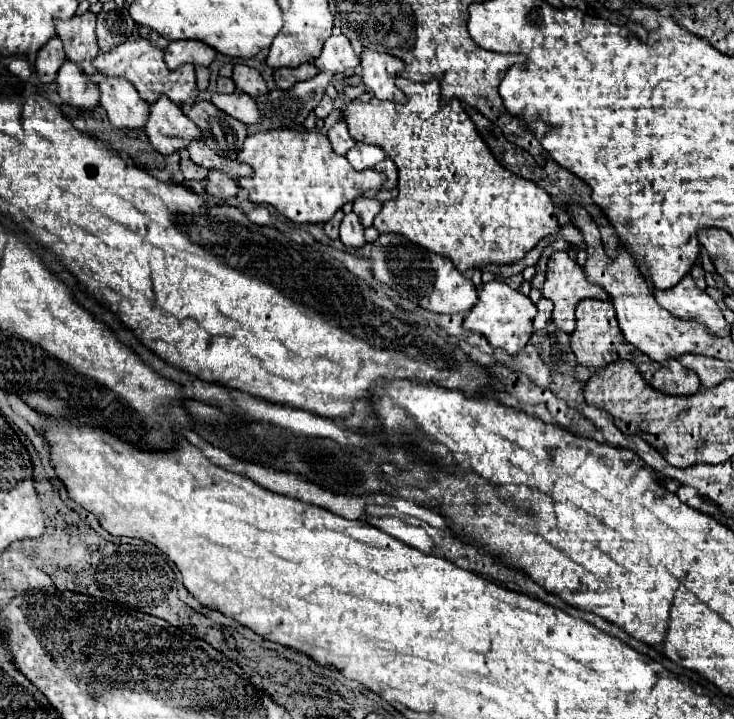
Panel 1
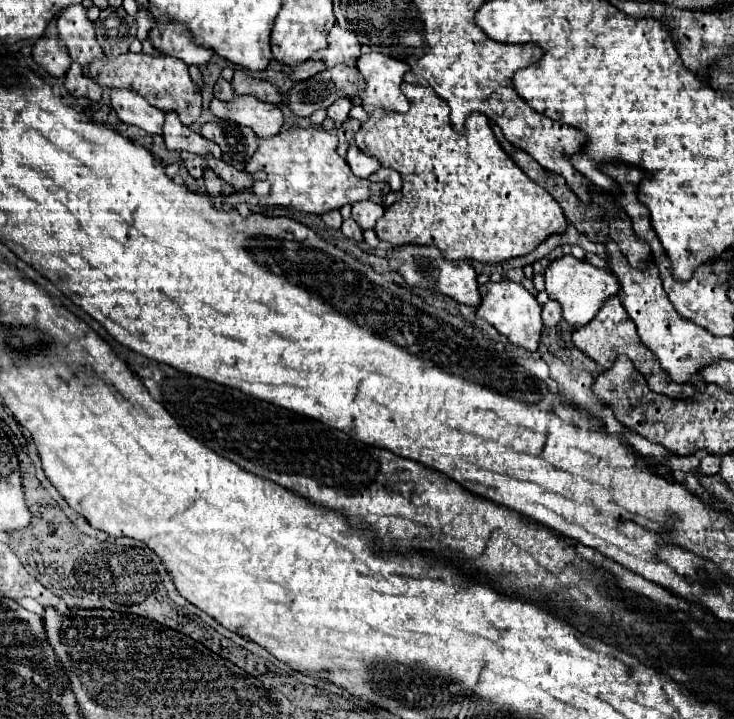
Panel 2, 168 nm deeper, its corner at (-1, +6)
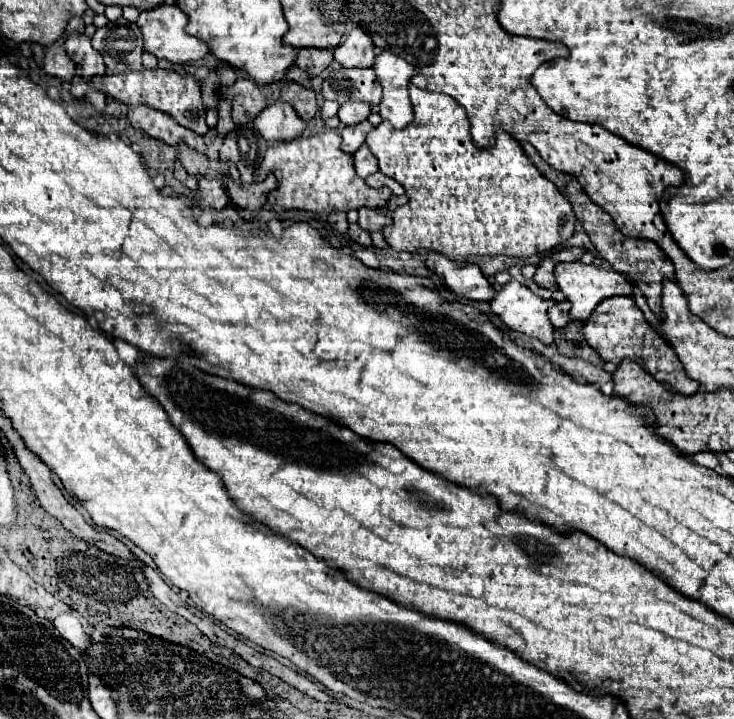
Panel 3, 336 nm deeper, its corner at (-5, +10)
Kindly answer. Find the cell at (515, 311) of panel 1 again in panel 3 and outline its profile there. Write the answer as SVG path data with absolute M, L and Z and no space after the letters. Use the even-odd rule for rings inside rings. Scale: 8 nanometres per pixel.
M517 281L495 285L495 297L491 299L493 313L497 313L507 327L537 337L545 345L553 343L555 331L547 315L549 307L553 307L553 301L545 301Z

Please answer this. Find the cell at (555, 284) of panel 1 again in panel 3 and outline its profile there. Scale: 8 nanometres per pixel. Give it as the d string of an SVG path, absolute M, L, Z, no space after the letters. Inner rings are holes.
M571 261L571 263L559 263L555 267L555 279L559 283L559 289L563 291L563 295L571 301L571 319L577 321L587 321L589 315L593 313L593 309L609 297L615 295L625 295L631 297L633 295L633 285L629 283L629 279L613 269L601 269L597 265L585 265L581 261Z

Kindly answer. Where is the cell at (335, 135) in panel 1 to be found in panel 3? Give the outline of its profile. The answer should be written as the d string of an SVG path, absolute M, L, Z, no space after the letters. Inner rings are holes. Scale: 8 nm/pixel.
M363 121L359 125L353 125L353 127L345 127L341 131L341 137L343 137L343 145L341 149L349 155L353 155L363 143L365 143L365 137L369 133L369 129L373 129L373 125L369 121Z

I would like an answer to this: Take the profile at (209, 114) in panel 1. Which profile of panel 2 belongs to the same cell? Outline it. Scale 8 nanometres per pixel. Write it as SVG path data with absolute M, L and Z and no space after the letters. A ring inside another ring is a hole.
M229 119L207 121L205 125L201 125L201 135L215 141L221 147L223 161L237 169L245 169L247 161L257 149L257 143L253 137L255 133L249 127L231 123Z

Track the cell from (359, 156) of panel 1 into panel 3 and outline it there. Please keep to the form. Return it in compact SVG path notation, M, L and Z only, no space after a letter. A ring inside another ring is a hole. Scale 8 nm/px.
M363 145L363 147L353 155L353 159L355 159L355 171L357 171L357 175L359 175L361 179L365 179L365 177L369 177L371 173L377 173L377 171L379 171L377 159L375 159L375 155L369 151L367 145Z

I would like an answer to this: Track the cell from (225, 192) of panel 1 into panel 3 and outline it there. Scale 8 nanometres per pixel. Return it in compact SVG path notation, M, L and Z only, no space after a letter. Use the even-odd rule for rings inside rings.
M199 177L199 193L201 193L199 207L213 207L219 211L219 209L227 207L227 203L229 203L229 197L227 197L221 181Z

